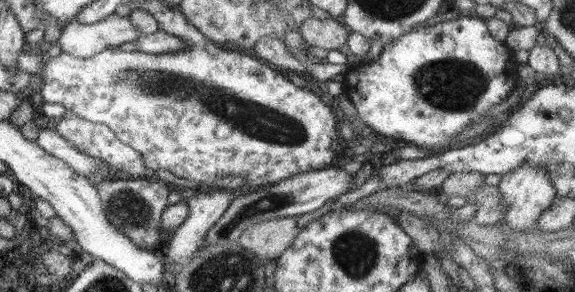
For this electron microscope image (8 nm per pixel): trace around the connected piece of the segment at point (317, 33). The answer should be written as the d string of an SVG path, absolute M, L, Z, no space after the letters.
M311 17L299 27L301 38L308 45L325 50L340 50L347 44L350 31L338 18L317 19Z

